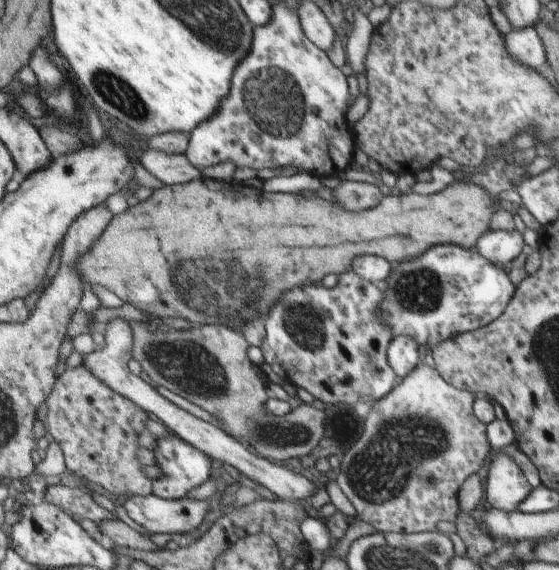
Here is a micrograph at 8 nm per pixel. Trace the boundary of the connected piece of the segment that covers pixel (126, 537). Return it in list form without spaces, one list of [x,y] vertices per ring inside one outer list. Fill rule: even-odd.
[[[108,518],[98,524],[105,540],[112,540],[116,546],[131,547],[139,550],[159,550],[148,536],[139,534],[119,518]]]

